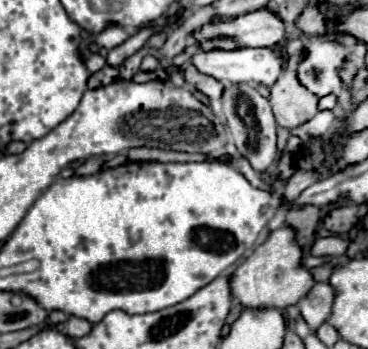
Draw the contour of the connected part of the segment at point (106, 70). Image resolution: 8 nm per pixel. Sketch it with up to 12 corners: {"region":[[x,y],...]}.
{"region":[[106,65],[90,75],[88,87],[96,89],[118,79],[118,69]]}

